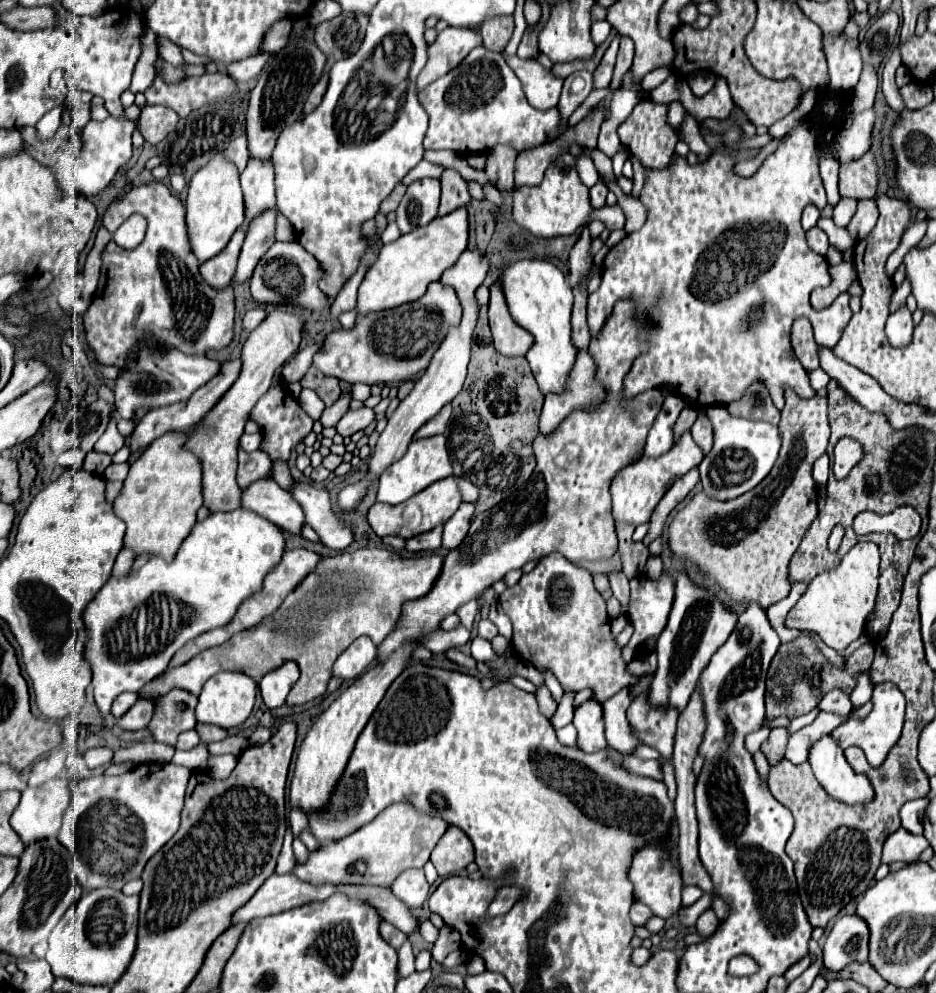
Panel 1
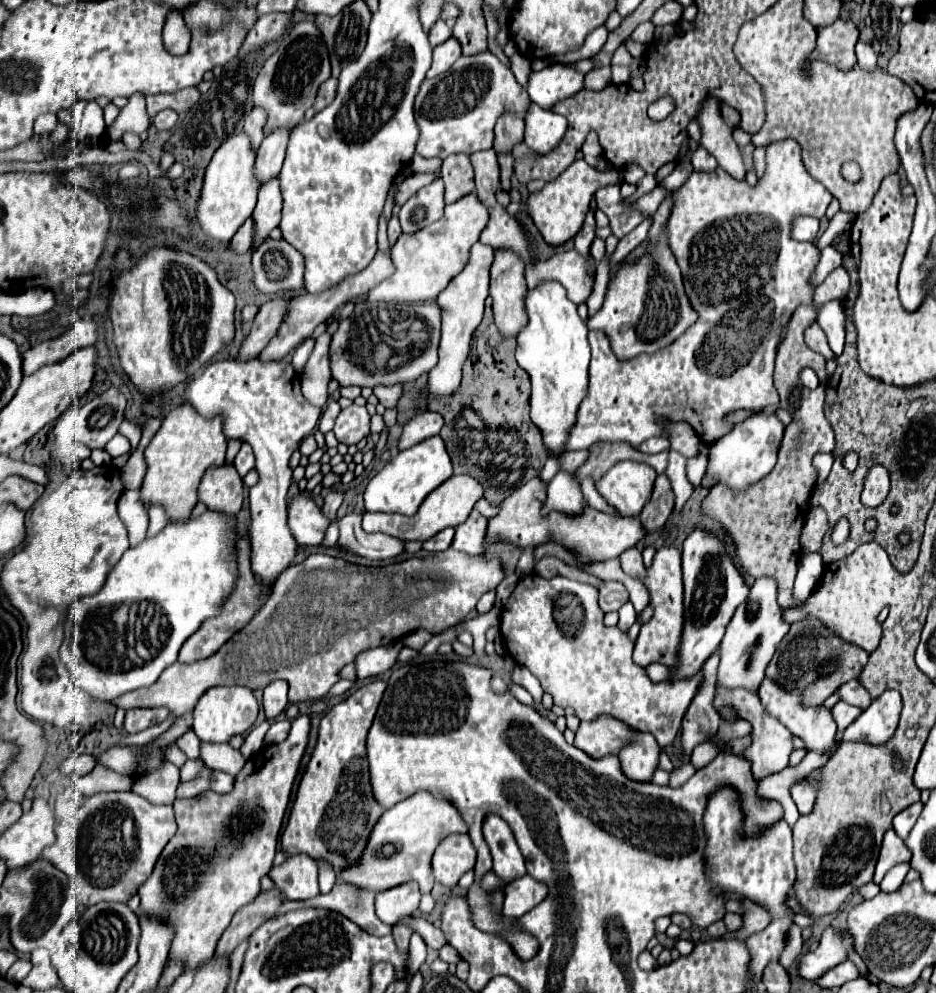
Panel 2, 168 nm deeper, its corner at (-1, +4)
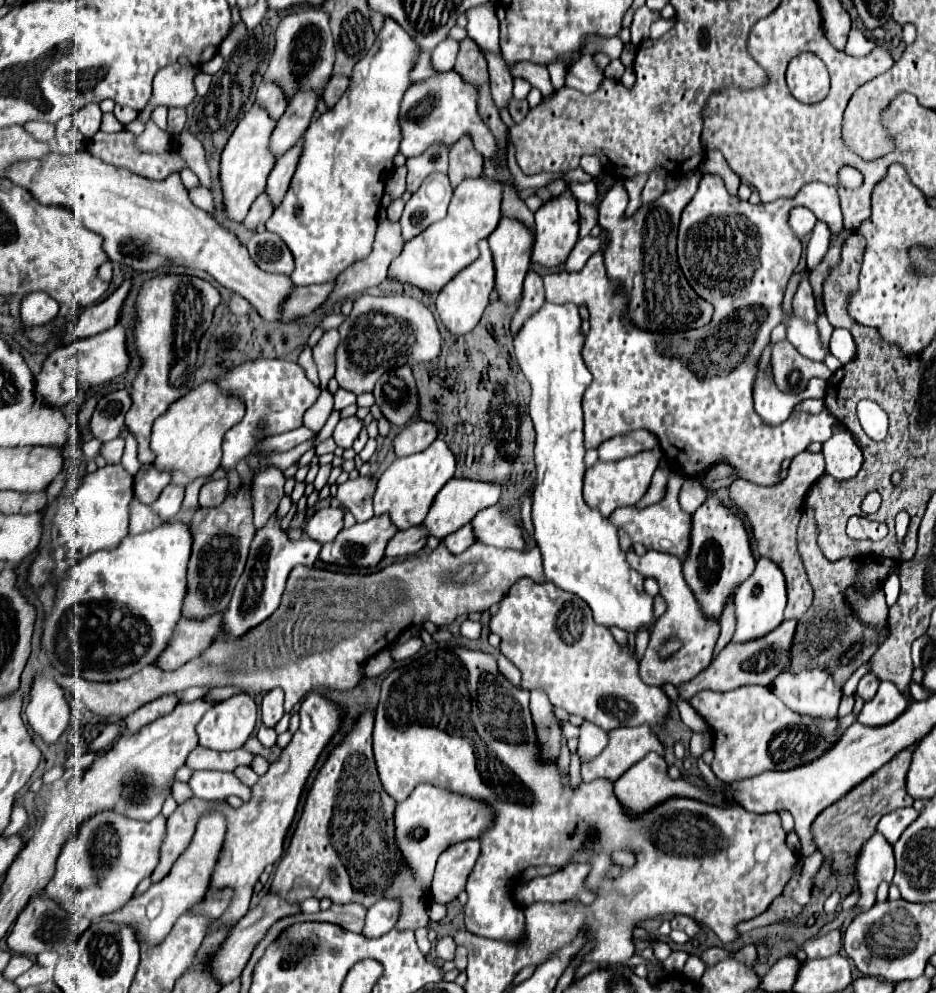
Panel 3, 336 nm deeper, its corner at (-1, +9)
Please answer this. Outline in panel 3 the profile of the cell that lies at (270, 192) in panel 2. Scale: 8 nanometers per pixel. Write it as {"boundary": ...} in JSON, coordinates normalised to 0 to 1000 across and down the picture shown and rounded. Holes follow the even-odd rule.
{"boundary":[[[322,141],[309,149],[302,157],[296,159],[294,163],[294,169],[292,173],[287,175],[287,181],[285,181],[285,195],[287,199],[292,201],[292,205],[300,205],[307,189],[309,189],[309,183],[315,175],[315,169],[317,169],[317,159],[322,157]]]}

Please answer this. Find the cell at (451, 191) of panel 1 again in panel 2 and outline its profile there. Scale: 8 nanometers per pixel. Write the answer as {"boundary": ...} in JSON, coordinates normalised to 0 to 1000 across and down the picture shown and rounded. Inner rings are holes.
{"boundary":[[[482,156],[473,162],[471,178],[475,182],[475,204],[486,204],[488,200],[505,194],[505,168],[501,156]]]}

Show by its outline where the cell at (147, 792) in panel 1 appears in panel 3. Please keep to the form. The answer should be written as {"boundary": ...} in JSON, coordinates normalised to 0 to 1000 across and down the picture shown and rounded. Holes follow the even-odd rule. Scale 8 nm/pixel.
{"boundary":[[[121,816],[108,818],[99,824],[95,824],[93,828],[87,830],[84,838],[67,850],[65,860],[61,864],[59,882],[48,892],[48,902],[57,904],[67,916],[74,916],[74,920],[82,920],[82,922],[95,924],[95,926],[104,926],[112,920],[127,916],[127,912],[134,912],[134,908],[138,908],[146,890],[153,884],[161,882],[161,878],[166,876],[166,872],[170,868],[170,852],[176,842],[176,828],[178,826],[172,820],[161,828],[146,828],[146,826],[125,820]]]}

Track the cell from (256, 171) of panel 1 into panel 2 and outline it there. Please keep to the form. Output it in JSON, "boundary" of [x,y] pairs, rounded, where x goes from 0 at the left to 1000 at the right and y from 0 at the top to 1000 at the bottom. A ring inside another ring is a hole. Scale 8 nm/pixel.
{"boundary":[[[296,130],[290,136],[285,136],[281,140],[279,148],[275,150],[270,174],[272,174],[272,178],[279,186],[298,176],[298,172],[302,168],[302,160],[304,160],[307,140],[309,140],[309,132],[307,130]]]}

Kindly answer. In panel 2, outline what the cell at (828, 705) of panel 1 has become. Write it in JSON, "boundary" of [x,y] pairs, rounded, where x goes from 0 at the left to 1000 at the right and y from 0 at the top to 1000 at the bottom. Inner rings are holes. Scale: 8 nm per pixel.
{"boundary":[[[905,686],[903,690],[899,690],[896,694],[896,700],[899,700],[899,706],[907,708],[907,710],[916,710],[916,712],[922,712],[926,714],[931,710],[931,702],[928,698],[922,694],[922,690],[918,686]]]}

